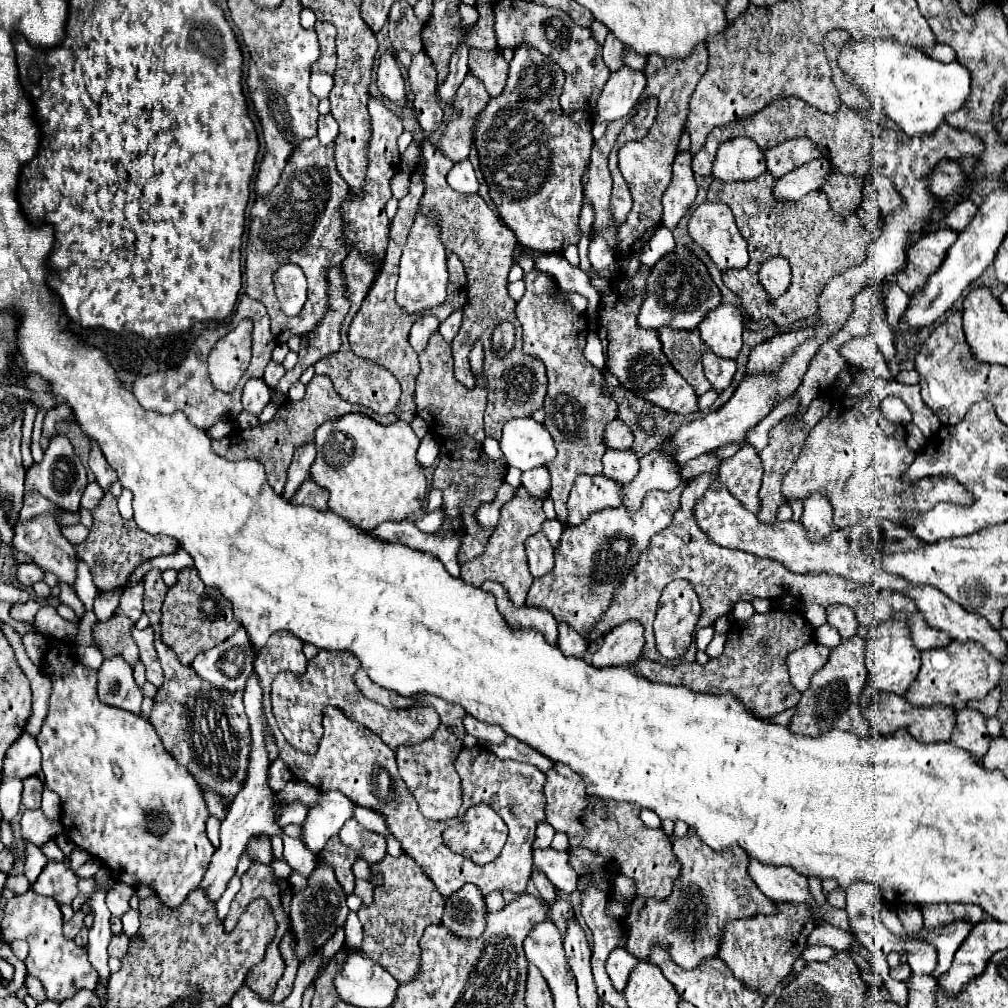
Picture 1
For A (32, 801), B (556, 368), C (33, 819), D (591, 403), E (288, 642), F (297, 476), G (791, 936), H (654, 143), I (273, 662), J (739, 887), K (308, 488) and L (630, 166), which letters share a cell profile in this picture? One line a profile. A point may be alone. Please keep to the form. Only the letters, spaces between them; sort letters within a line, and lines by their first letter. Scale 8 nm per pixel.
A
B D
C
E I
F
G
H L
J
K

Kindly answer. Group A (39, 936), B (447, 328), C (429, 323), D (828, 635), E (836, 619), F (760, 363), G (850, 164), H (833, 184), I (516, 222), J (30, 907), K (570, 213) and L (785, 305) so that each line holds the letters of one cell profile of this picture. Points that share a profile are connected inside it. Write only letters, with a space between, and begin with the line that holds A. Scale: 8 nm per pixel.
A J
B
C
D
E
F
G
H
I K
L

